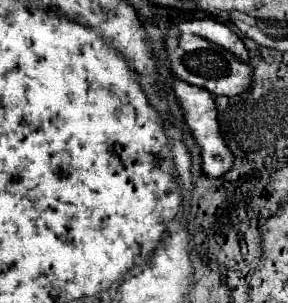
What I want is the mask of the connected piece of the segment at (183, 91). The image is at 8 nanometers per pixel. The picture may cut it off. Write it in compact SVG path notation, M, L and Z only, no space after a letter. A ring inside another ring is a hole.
M176 80L172 84L182 108L184 108L184 114L186 114L186 124L188 128L192 130L192 136L196 138L198 146L202 148L202 162L204 162L204 172L212 178L220 178L224 176L232 164L234 164L234 154L230 152L230 148L226 146L224 138L220 136L220 124L218 124L218 110L216 110L216 102L214 102L214 96L212 92L204 90L204 88L198 88L198 86L192 86L192 84L186 84L182 80Z

